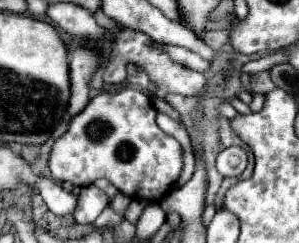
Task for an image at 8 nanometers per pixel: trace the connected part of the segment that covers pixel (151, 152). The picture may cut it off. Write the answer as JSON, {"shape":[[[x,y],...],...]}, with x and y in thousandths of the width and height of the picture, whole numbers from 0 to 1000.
{"shape":[[[411,366],[398,383],[331,383],[291,440],[258,465],[217,556],[204,556],[164,630],[164,704],[184,745],[231,745],[291,770],[318,737],[365,737],[411,802],[438,819],[492,819],[532,835],[612,695],[605,588],[545,547],[518,506],[525,449],[505,399],[465,366]]]}

